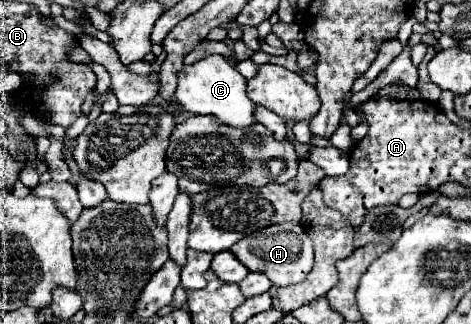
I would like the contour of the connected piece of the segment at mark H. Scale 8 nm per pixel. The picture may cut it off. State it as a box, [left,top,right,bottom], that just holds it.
[231,222,313,286]

